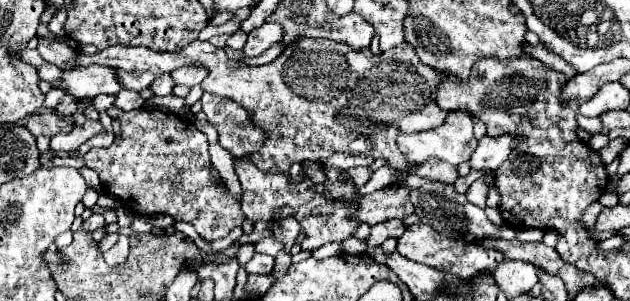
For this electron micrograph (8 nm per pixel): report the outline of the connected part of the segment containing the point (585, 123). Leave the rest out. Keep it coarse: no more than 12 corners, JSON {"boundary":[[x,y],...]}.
{"boundary":[[576,115],[579,127],[590,133],[602,129],[600,118],[588,118]]}

